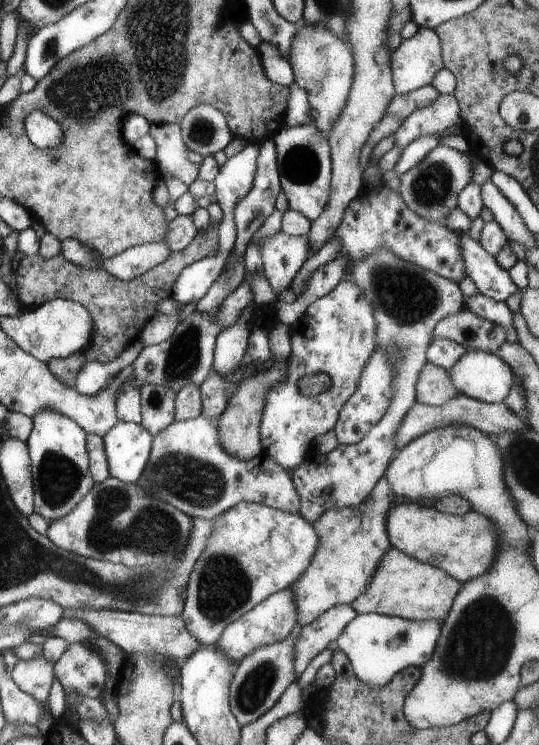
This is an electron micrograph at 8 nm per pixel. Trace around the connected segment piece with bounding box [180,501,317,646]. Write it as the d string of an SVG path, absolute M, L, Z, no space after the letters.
M243 501L216 516L205 548L187 578L181 620L200 646L213 645L226 626L266 596L290 587L313 558L317 533L298 514Z

